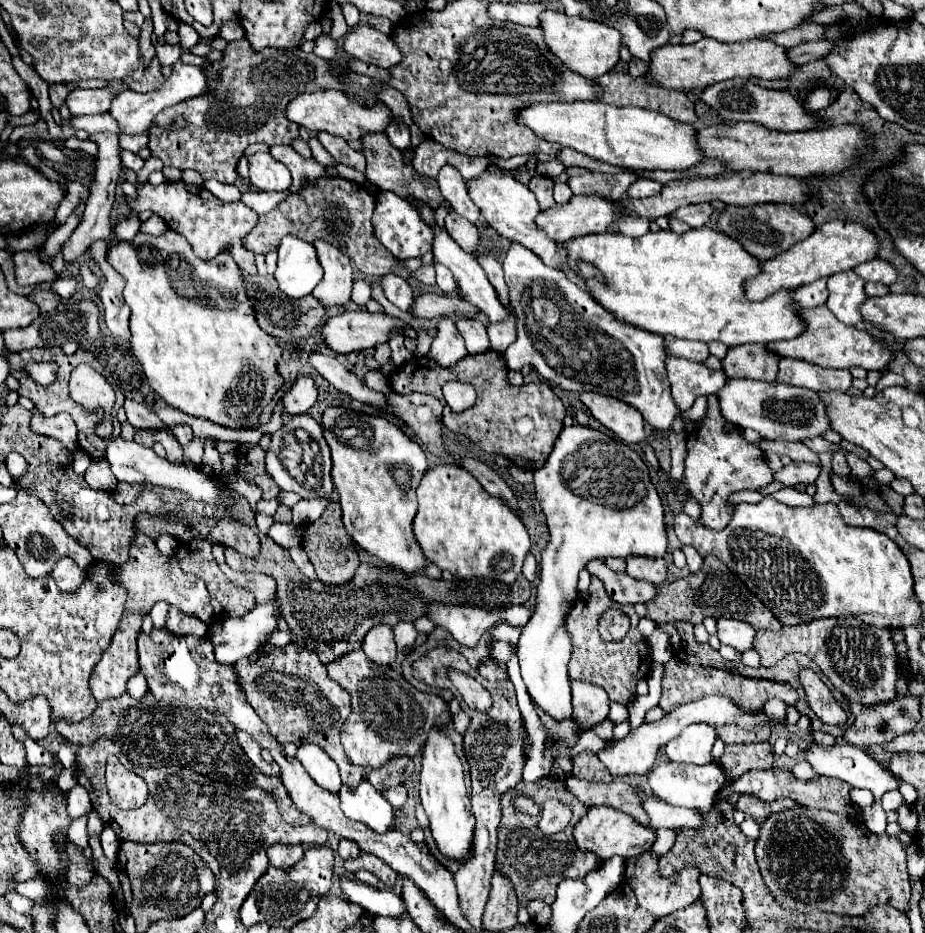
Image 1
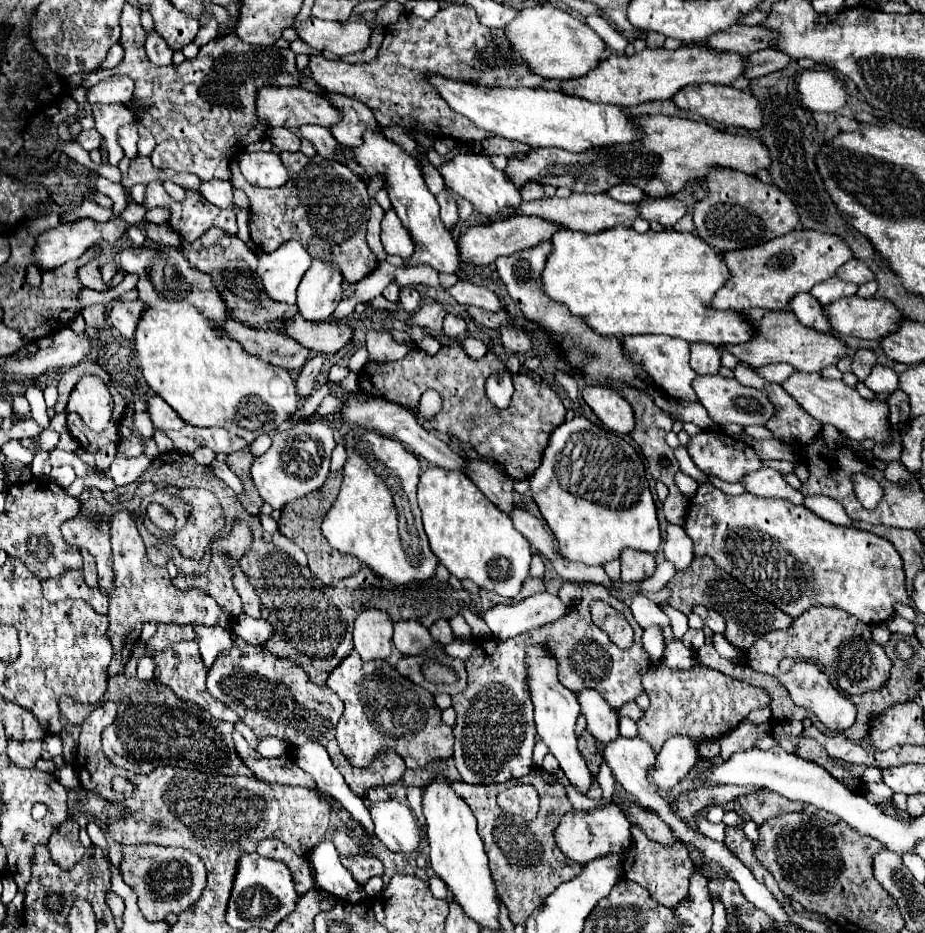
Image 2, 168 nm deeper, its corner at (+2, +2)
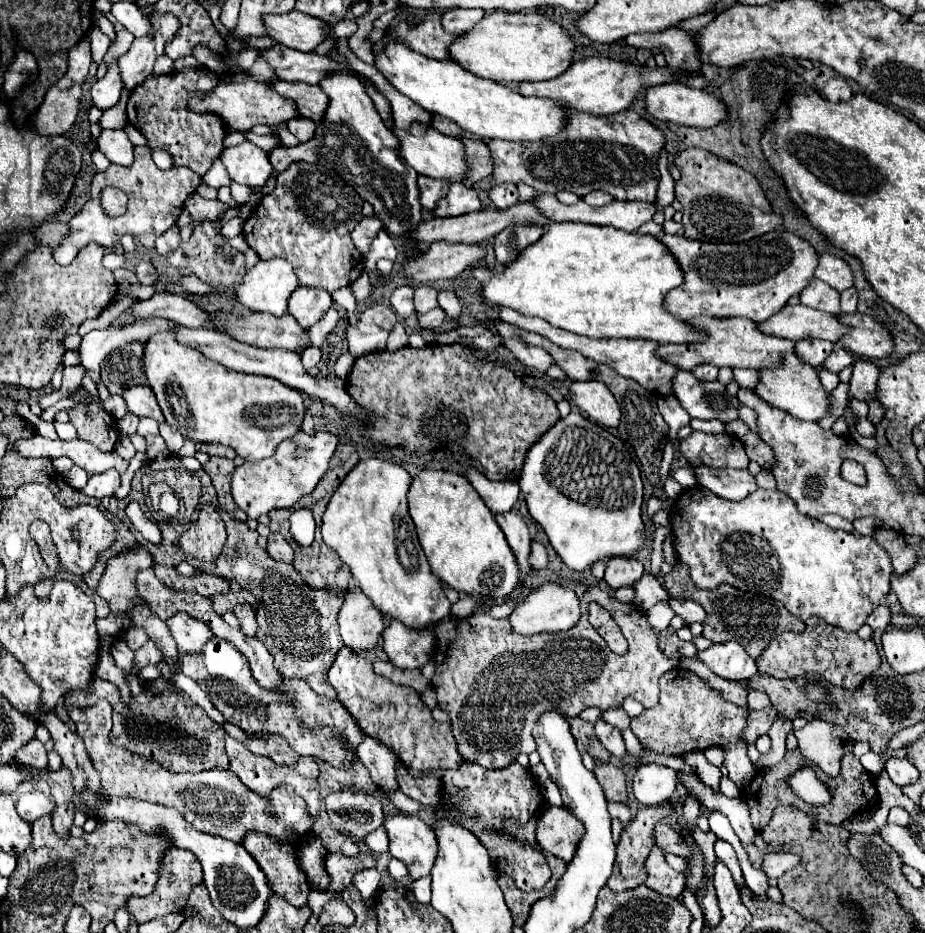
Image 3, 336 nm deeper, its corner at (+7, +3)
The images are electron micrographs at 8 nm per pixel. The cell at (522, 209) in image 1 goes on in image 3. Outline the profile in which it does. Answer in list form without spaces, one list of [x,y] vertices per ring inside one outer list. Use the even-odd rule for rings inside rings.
[[[413,124],[409,132],[393,128],[395,136],[399,136],[401,142],[401,156],[407,160],[409,166],[413,166],[421,176],[435,178],[435,180],[447,180],[447,182],[467,182],[465,174],[469,172],[469,164],[465,160],[465,146],[459,138],[443,136],[431,126]]]

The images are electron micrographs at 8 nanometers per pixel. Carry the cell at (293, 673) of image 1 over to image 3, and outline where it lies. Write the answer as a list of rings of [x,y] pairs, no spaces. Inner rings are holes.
[[[221,638],[209,640],[209,644],[205,644],[197,656],[183,656],[181,672],[203,688],[211,704],[227,718],[227,722],[243,728],[249,734],[281,734],[297,754],[319,758],[339,770],[349,770],[351,762],[357,760],[357,746],[363,742],[365,734],[359,726],[355,728],[353,716],[339,700],[329,700],[315,694],[305,680],[283,678],[275,692],[265,690],[253,678],[245,656],[241,656],[233,644]]]

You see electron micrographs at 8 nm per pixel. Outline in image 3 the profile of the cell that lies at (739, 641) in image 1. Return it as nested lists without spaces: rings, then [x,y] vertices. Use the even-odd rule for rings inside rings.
[[[671,598],[669,606],[673,608],[673,612],[677,616],[681,616],[687,624],[691,622],[703,622],[705,620],[705,610],[701,604],[693,602],[693,600],[677,600],[677,598]]]

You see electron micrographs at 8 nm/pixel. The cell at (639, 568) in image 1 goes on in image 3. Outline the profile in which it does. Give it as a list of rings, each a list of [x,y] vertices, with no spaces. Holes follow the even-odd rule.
[[[609,558],[605,582],[611,588],[633,586],[643,576],[643,564],[637,558]]]

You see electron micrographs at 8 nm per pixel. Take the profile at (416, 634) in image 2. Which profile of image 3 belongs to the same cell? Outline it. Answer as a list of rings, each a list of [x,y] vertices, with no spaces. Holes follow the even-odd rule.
[[[389,620],[383,632],[383,650],[399,668],[423,668],[433,656],[435,636],[431,628],[407,628],[399,620]]]

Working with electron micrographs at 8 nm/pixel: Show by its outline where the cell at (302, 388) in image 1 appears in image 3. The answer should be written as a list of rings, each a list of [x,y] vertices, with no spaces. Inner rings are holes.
[[[307,348],[307,350],[303,350],[301,360],[303,360],[303,366],[305,366],[307,370],[311,370],[311,368],[317,366],[319,360],[321,360],[321,352],[319,352],[319,348]]]

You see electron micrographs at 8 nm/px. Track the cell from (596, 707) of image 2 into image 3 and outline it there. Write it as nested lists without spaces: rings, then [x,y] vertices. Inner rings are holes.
[[[599,718],[595,722],[595,734],[597,738],[601,740],[601,744],[615,756],[615,758],[621,758],[627,750],[625,750],[625,742],[623,742],[623,736],[621,736],[621,730],[607,724],[603,718]]]

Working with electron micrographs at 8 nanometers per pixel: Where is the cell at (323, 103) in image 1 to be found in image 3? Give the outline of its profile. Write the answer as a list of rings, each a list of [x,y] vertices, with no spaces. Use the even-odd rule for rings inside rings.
[[[239,70],[237,76],[231,76],[233,80],[231,82],[221,82],[213,92],[209,94],[193,94],[191,100],[189,100],[189,106],[197,112],[217,112],[225,124],[233,130],[239,130],[239,132],[247,132],[251,130],[253,126],[257,124],[267,124],[267,126],[281,126],[285,124],[287,120],[293,120],[293,118],[299,118],[299,112],[297,112],[297,104],[289,98],[283,98],[283,96],[277,96],[275,90],[271,90],[269,84],[263,84],[263,82],[255,82],[247,72]]]

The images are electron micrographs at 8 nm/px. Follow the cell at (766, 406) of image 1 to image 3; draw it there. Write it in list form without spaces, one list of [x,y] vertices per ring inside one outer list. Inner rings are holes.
[[[687,370],[677,372],[673,378],[673,392],[691,418],[717,418],[721,422],[731,422],[739,418],[739,408],[743,406],[739,398],[731,396],[719,380],[701,382]]]

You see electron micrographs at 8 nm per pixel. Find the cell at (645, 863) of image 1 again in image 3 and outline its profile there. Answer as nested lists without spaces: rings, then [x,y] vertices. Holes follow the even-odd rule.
[[[657,846],[651,848],[643,868],[647,872],[647,880],[643,882],[647,888],[671,898],[679,898],[681,892],[685,890],[685,876],[667,864],[661,848]]]

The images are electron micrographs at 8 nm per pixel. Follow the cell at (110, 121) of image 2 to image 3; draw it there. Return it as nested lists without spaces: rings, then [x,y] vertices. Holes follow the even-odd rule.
[[[117,62],[107,68],[107,74],[99,78],[91,88],[91,102],[99,110],[109,110],[119,104],[121,98],[121,78],[117,72]]]

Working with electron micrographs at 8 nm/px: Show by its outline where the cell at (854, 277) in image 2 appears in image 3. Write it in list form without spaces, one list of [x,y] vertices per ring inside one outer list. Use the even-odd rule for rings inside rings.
[[[821,254],[819,266],[815,270],[815,278],[827,282],[831,288],[843,292],[849,286],[853,286],[853,272],[849,264],[833,254]]]

